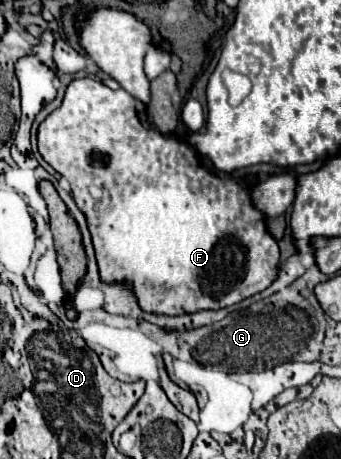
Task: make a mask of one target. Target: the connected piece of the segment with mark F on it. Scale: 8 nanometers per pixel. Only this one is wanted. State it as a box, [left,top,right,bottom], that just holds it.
[37,78,279,314]

